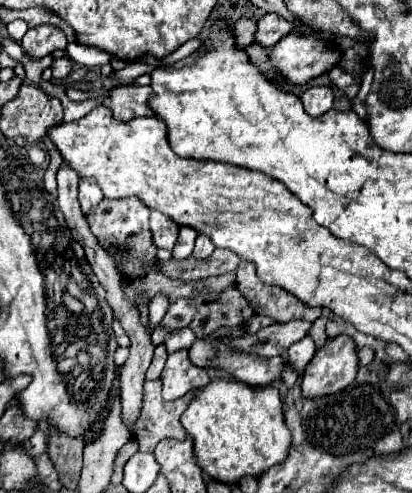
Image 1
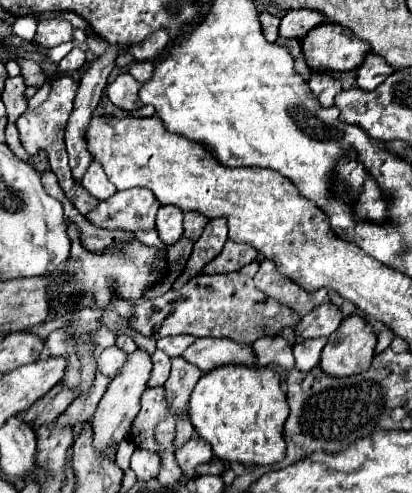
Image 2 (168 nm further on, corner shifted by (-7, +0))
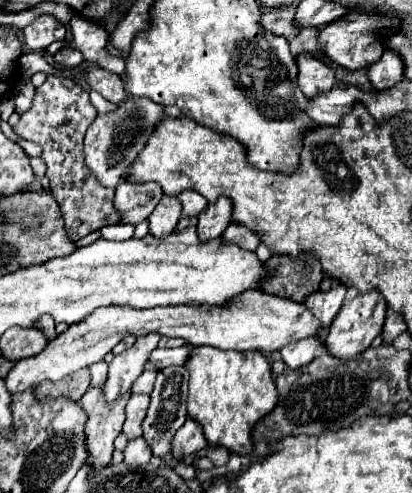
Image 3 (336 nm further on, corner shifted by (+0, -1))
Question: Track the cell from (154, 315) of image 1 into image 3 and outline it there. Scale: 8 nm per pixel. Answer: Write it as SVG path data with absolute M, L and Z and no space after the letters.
M219 197L215 203L209 203L205 211L199 215L197 231L203 241L219 237L225 227L231 223L233 215L233 201L229 197Z

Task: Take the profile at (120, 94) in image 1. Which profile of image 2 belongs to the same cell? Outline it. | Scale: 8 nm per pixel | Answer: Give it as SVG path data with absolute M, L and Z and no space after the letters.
M118 74L114 82L108 84L106 94L110 102L120 110L136 110L140 106L138 92L142 82L134 80L130 74Z

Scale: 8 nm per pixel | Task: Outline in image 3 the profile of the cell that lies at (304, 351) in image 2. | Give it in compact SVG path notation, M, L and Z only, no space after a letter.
M315 337L301 339L301 341L293 341L293 343L289 343L289 345L285 345L285 347L281 349L283 363L285 363L289 369L303 367L303 365L307 365L307 363L313 361L317 347L319 347L319 339L315 339Z

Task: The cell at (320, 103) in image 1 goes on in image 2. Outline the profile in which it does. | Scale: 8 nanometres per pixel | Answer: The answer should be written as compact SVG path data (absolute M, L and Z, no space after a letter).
M316 74L316 76L312 76L308 80L308 86L316 94L316 98L320 100L320 106L324 106L324 108L334 106L336 94L342 92L340 80L334 78L334 76L330 76L330 74Z

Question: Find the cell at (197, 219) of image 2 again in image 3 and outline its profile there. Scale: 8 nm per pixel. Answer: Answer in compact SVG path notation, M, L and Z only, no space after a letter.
M181 191L177 197L183 203L183 215L199 215L207 205L207 199L197 191Z

